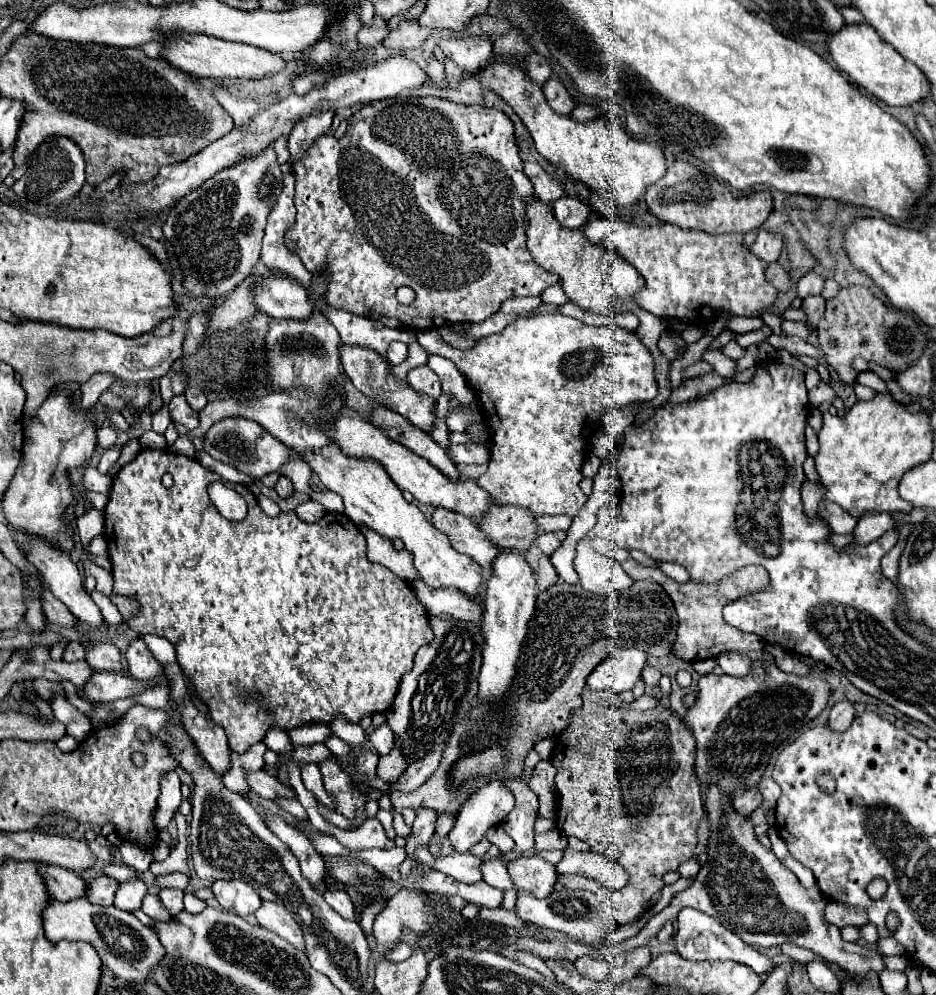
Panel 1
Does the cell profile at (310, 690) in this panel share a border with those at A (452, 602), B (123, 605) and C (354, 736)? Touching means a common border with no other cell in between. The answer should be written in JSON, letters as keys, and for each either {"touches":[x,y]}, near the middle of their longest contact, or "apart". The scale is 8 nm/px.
{"A":{"touches":[417,599]},"B":{"touches":[130,599]},"C":{"touches":[344,719]}}

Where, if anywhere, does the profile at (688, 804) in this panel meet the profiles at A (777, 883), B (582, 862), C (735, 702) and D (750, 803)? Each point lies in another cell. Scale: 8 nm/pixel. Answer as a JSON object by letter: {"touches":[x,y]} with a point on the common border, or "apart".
{"A":{"touches":[704,806]},"B":{"touches":[596,878]},"C":{"touches":[693,755]},"D":"apart"}

